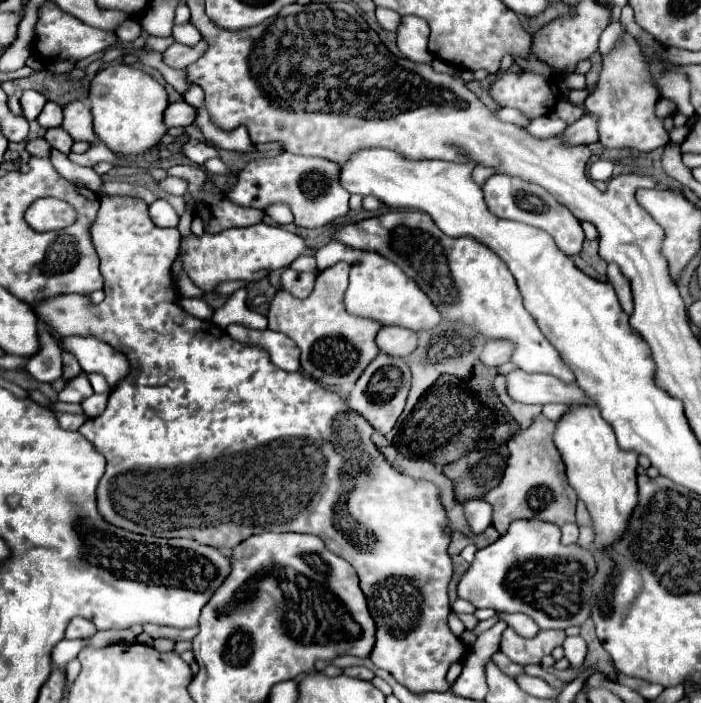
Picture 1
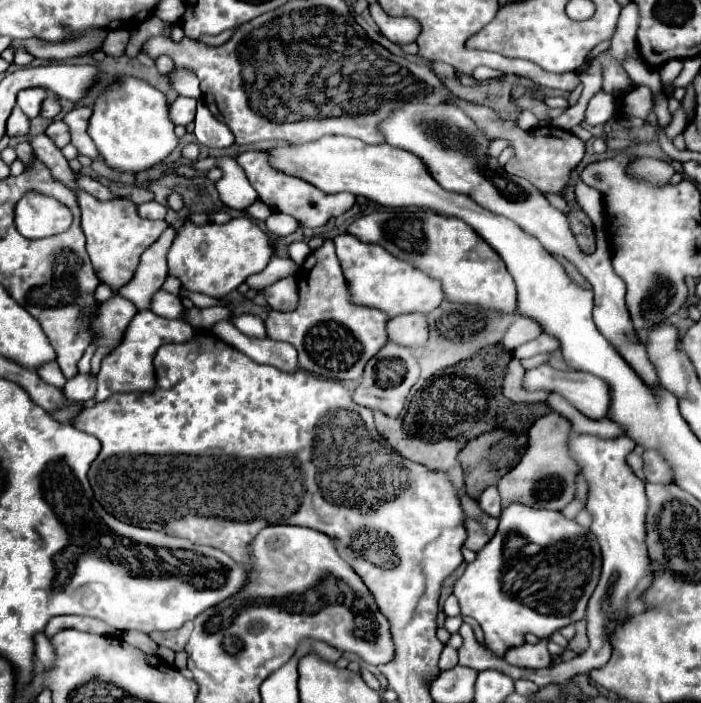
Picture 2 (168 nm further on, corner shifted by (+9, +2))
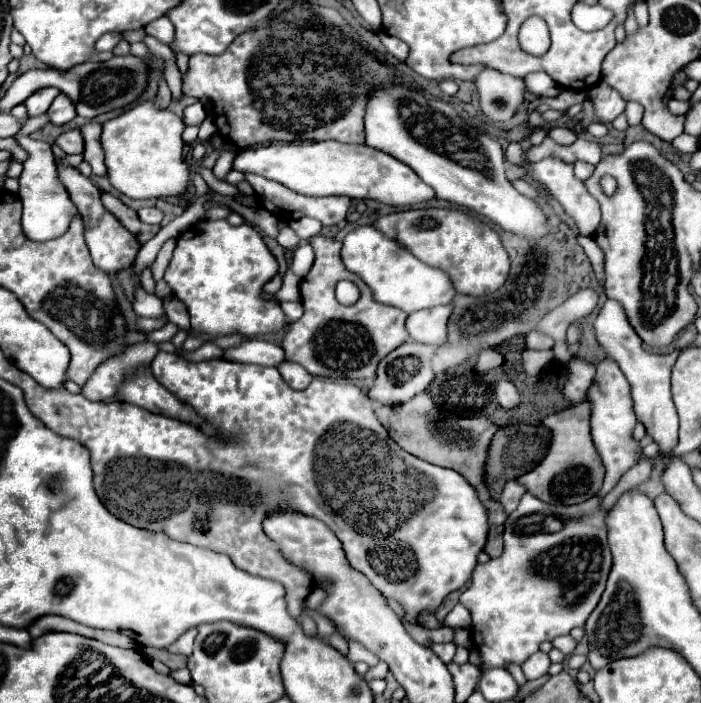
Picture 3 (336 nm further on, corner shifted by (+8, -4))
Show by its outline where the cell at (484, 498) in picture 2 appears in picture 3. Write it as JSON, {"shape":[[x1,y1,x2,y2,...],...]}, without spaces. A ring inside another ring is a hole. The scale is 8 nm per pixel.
{"shape":[[510,480,510,482,504,486,502,498,500,498,500,502,504,504,504,510,510,514,510,512,518,506,518,502,520,502,520,498,522,498,524,494,526,494,526,486,520,484,518,480]]}

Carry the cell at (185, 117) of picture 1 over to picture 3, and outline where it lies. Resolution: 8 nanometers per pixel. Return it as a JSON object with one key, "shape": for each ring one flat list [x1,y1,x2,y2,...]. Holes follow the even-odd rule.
{"shape":[[196,102,196,104,192,104,192,106,186,108,186,112,184,112,184,124,186,126,192,126,192,124,194,126,200,126,206,116,208,116,206,114,206,108,200,102]]}

